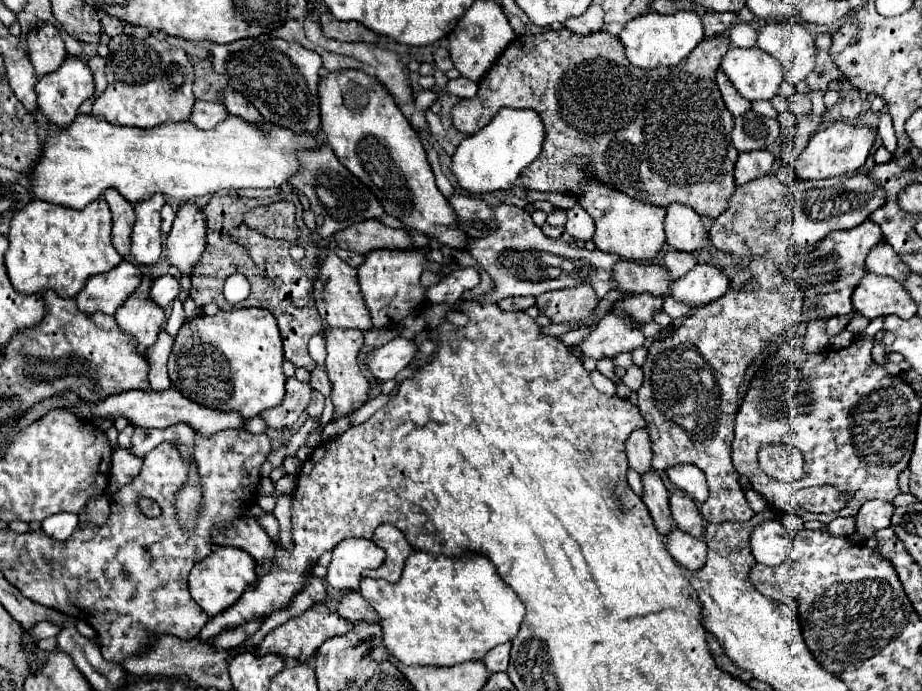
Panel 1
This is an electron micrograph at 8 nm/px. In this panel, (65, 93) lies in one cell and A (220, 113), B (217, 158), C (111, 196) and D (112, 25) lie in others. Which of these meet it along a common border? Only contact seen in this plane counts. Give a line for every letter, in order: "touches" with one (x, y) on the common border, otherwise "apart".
A: apart
B: touches (66, 127)
C: apart
D: apart

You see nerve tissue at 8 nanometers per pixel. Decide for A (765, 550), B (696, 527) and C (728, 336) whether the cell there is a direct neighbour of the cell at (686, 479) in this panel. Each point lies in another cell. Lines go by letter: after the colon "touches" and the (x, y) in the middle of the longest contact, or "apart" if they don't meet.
A: apart
B: touches (688, 495)
C: touches (701, 471)

